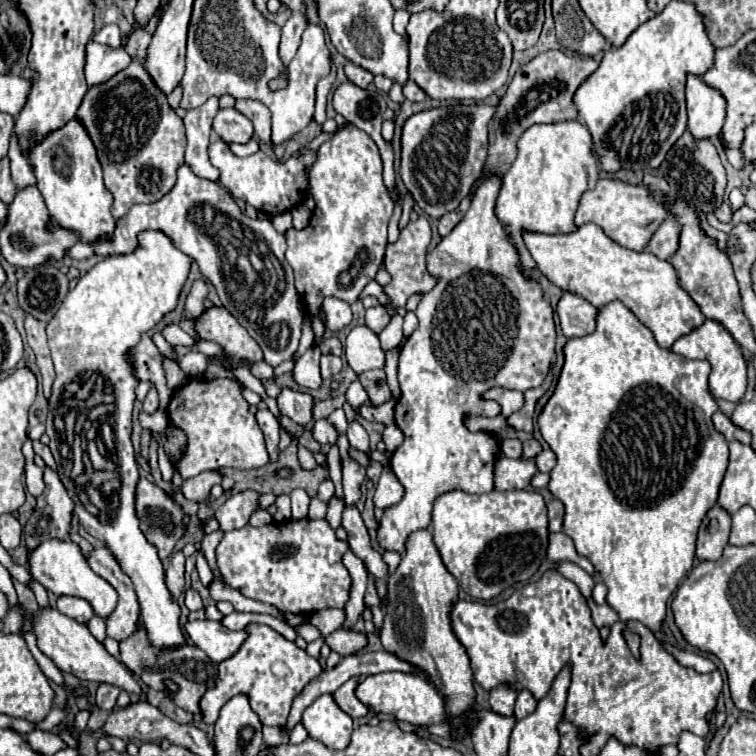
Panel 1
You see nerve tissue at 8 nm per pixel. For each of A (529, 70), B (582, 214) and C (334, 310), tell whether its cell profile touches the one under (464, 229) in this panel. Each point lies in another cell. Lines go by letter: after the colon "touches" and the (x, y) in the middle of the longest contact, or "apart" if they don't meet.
A: touches (471, 201)
B: apart
C: apart

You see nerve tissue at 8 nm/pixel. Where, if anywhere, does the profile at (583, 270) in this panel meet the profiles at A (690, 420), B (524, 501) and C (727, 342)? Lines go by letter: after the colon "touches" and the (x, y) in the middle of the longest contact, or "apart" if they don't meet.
A: touches (637, 319)
B: apart
C: touches (687, 332)

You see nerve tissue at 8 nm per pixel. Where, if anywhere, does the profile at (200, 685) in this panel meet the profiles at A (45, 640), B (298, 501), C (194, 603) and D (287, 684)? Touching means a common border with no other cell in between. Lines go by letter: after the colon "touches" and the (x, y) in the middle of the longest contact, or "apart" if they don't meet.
A: touches (125, 665)
B: apart
C: apart
D: touches (205, 690)

